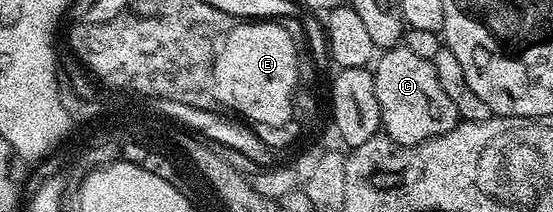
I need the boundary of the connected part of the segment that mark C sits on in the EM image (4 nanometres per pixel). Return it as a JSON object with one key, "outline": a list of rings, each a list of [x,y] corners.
{"outline":[[[403,45],[387,48],[375,60],[372,80],[378,93],[380,125],[383,134],[393,143],[409,147],[438,137],[456,126],[458,116],[454,101],[446,97],[446,89],[442,89],[442,81],[438,81],[438,73],[434,73],[434,65],[430,59],[417,57]]]}

